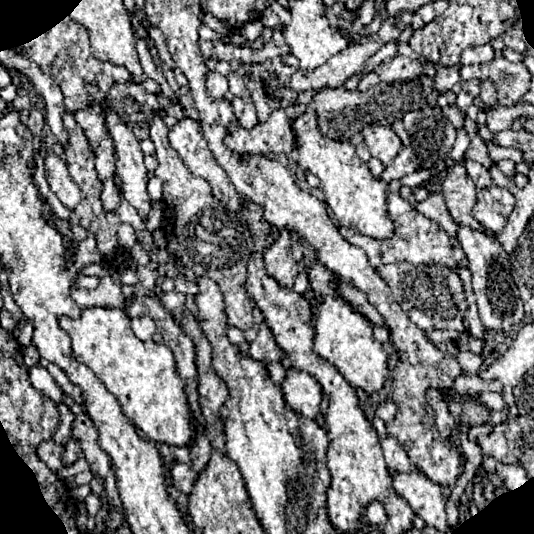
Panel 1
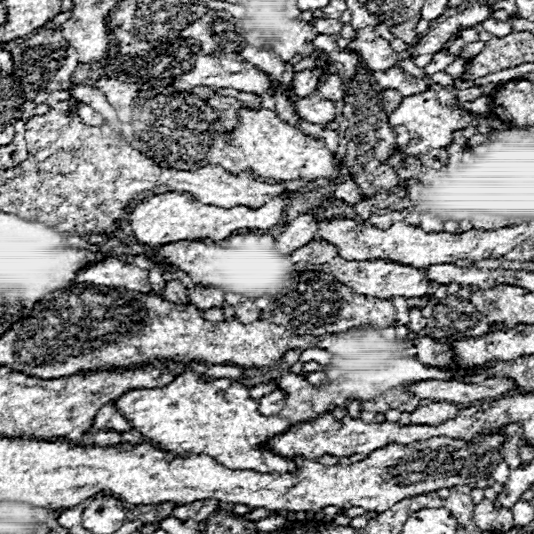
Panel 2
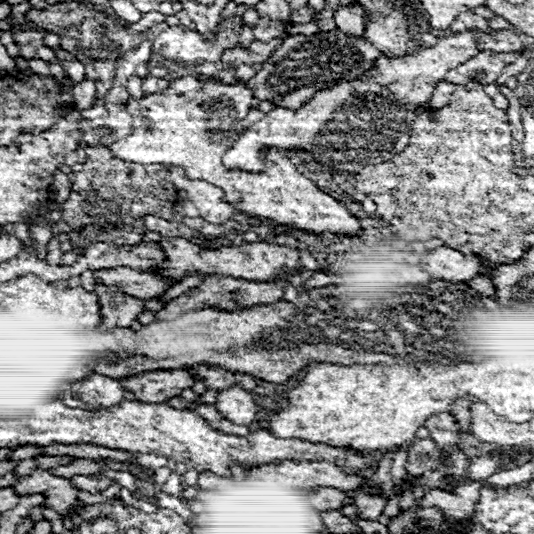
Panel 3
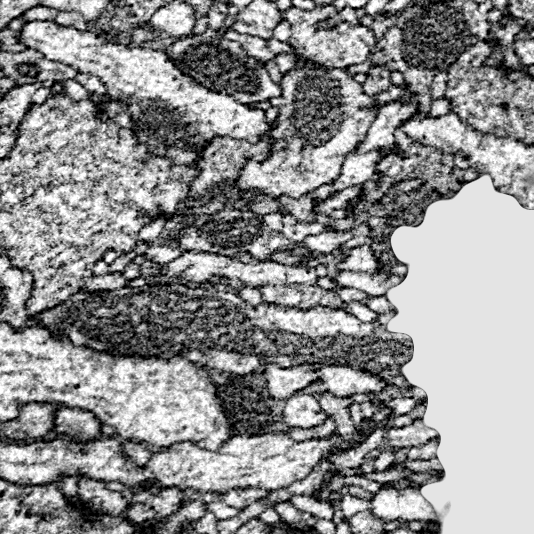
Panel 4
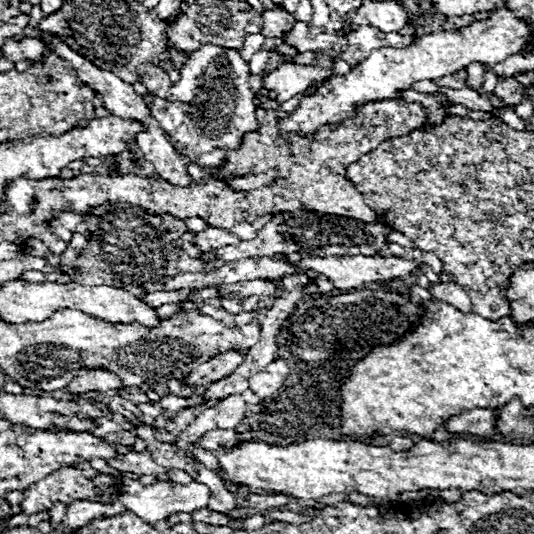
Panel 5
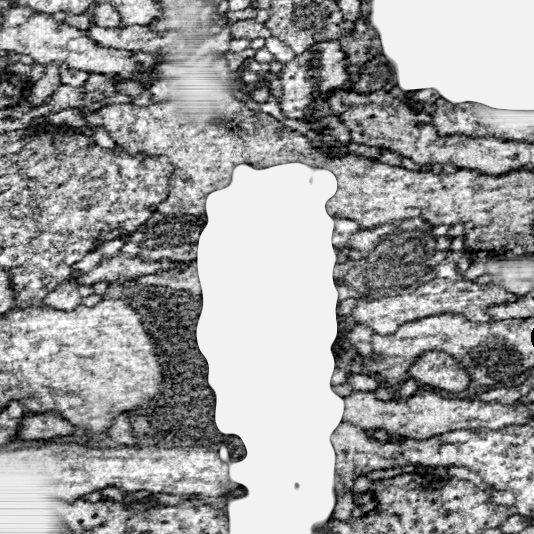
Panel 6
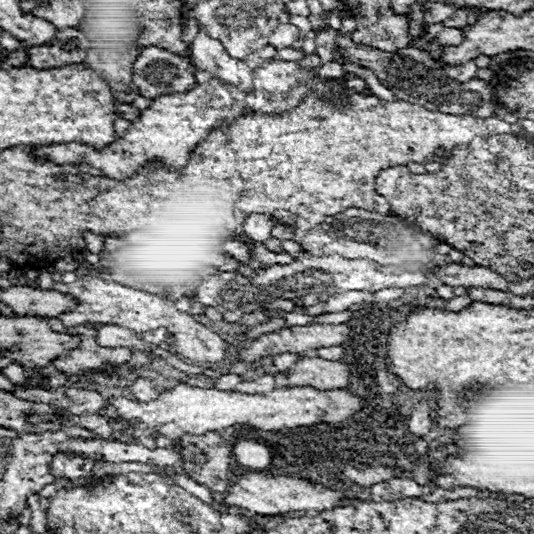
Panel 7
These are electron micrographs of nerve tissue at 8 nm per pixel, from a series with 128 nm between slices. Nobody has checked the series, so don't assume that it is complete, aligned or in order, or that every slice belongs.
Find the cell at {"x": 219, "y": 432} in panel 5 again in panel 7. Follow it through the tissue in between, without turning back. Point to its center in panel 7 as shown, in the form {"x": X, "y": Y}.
{"x": 205, "y": 458}

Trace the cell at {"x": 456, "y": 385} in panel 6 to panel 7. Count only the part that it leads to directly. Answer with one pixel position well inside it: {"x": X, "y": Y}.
{"x": 89, "y": 356}

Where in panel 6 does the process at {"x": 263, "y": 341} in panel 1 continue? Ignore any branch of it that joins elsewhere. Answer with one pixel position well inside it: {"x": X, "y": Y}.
{"x": 65, "y": 297}

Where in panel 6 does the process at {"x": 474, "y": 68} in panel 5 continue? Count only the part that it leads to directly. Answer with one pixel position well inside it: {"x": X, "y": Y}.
{"x": 43, "y": 88}

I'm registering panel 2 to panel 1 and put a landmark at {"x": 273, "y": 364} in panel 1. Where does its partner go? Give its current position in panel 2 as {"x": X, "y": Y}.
{"x": 176, "y": 303}

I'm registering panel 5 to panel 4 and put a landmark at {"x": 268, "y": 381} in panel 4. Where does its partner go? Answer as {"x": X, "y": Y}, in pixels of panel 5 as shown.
{"x": 265, "y": 381}

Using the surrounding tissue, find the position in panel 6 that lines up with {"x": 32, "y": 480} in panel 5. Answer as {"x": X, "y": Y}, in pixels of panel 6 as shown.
{"x": 501, "y": 480}

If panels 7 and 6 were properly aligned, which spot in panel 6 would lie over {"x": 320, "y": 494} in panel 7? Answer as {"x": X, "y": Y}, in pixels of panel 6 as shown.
{"x": 213, "y": 494}

